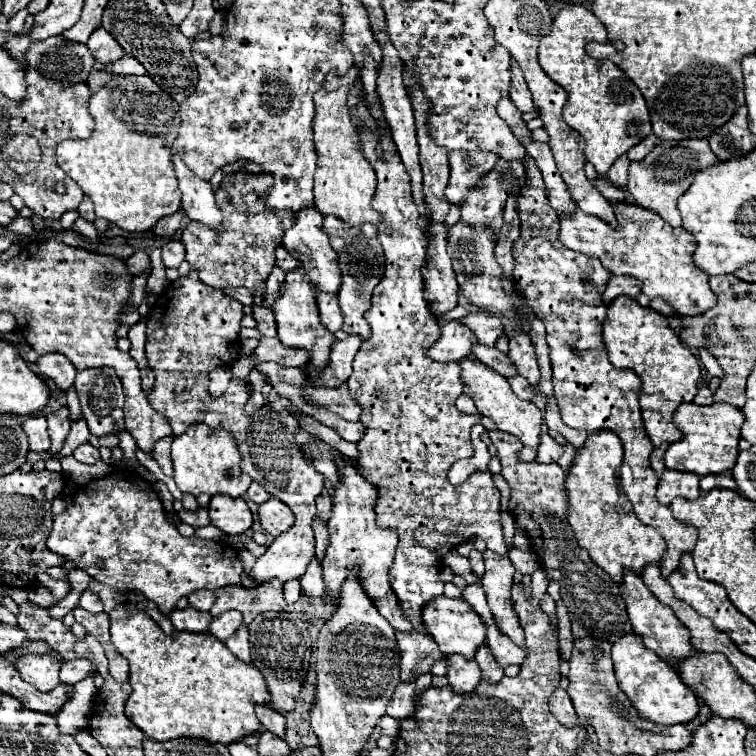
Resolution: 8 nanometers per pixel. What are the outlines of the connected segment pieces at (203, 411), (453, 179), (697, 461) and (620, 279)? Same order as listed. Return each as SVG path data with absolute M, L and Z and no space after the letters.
M190 270L186 276L170 282L148 314L146 358L156 374L156 384L152 388L152 394L148 394L148 402L154 410L168 418L176 436L194 422L206 422L210 428L224 428L234 434L242 452L242 472L246 472L268 494L284 502L294 512L294 526L288 532L280 534L280 538L274 538L268 550L256 560L250 570L250 578L256 584L270 580L280 580L284 584L288 580L300 578L314 556L314 500L324 490L324 476L306 462L300 446L294 440L294 434L300 426L298 418L286 412L290 400L278 398L276 410L262 408L262 412L248 416L244 412L244 406L248 400L250 382L236 378L232 380L232 386L224 396L210 396L206 372L214 368L230 368L226 362L236 360L234 352L240 352L238 332L242 316L242 304L228 298L222 290L202 283L196 270Z
M452 150L448 154L450 162L450 180L446 186L446 198L450 204L462 204L464 194L468 194L468 186L476 182L476 178L484 176L496 164L496 154L466 154L464 150Z
M694 402L680 404L676 410L676 428L682 432L682 440L668 446L664 464L668 470L692 472L698 476L720 474L732 470L738 458L738 440L740 428L744 424L744 414L732 404L712 404L712 406L694 406Z
M612 276L608 286L606 286L606 292L604 292L604 302L612 302L614 298L626 294L630 298L638 298L638 294L642 292L642 284L632 278L632 276Z

